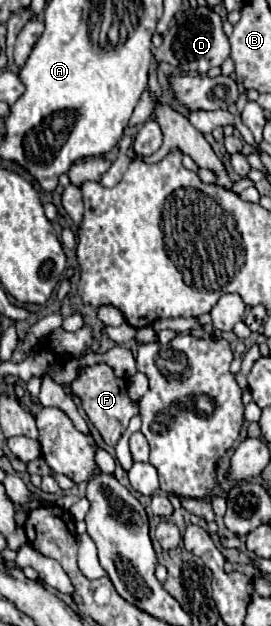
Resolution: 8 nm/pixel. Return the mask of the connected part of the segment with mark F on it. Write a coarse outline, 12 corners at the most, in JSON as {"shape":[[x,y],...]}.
{"shape":[[108,364],[72,382],[108,446],[126,432],[138,404]]}

